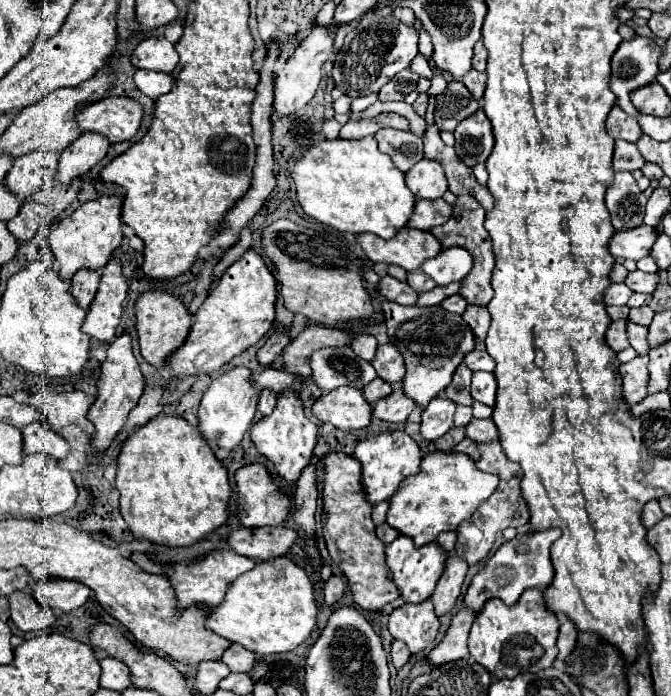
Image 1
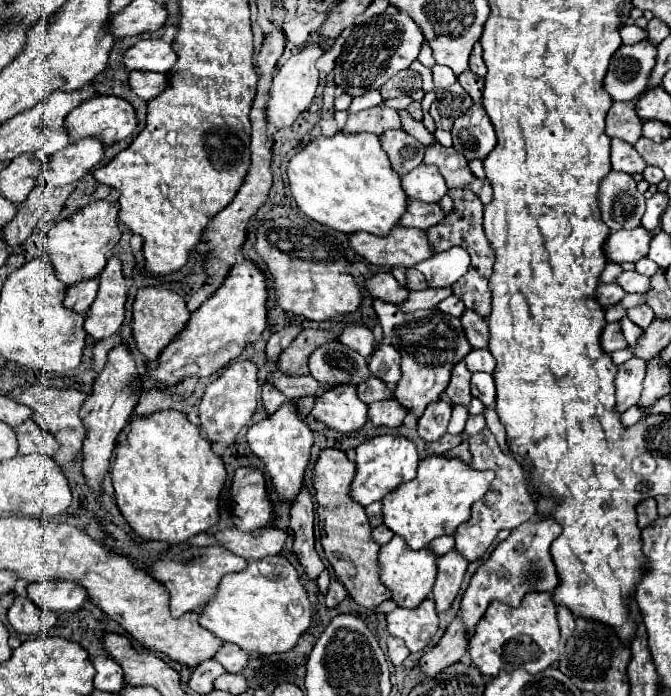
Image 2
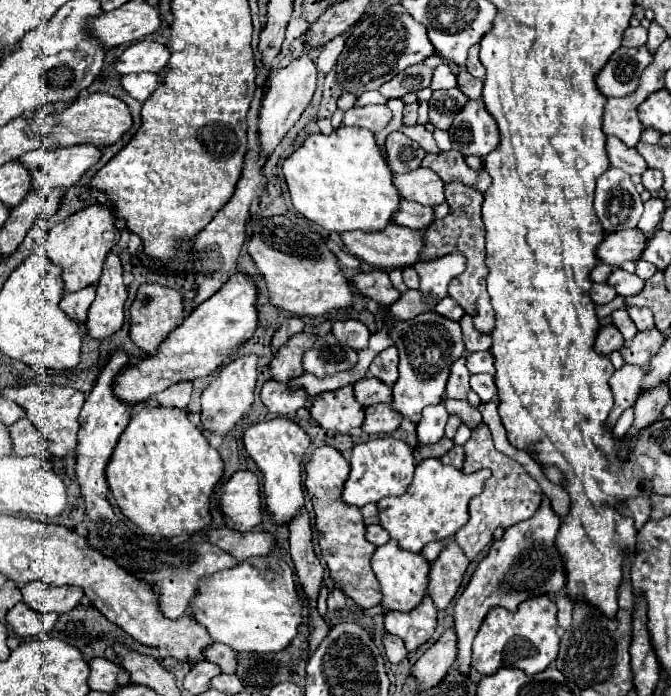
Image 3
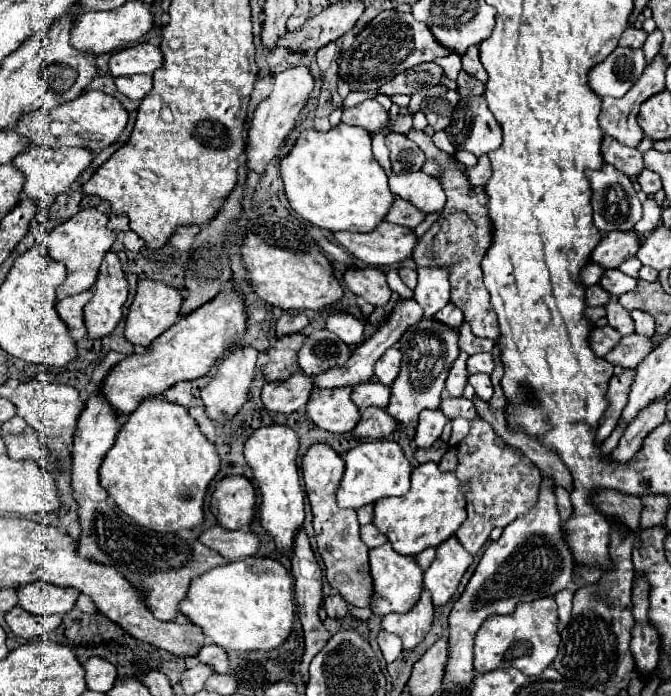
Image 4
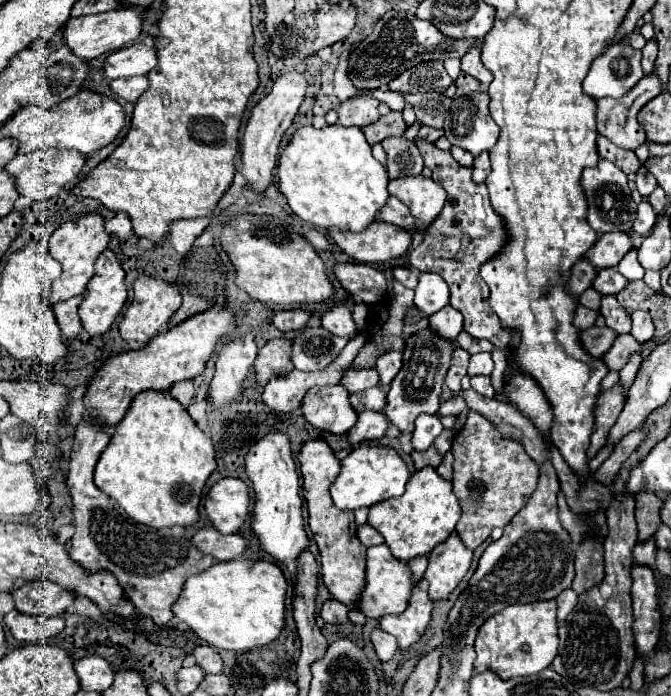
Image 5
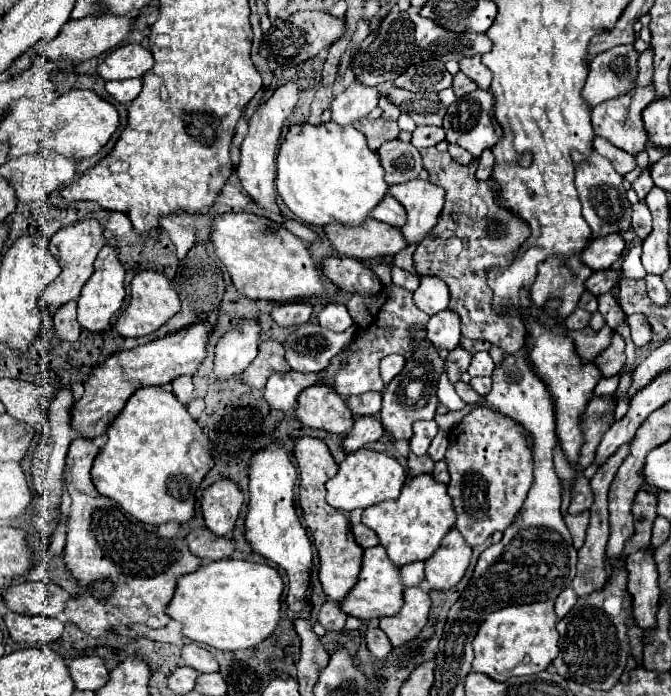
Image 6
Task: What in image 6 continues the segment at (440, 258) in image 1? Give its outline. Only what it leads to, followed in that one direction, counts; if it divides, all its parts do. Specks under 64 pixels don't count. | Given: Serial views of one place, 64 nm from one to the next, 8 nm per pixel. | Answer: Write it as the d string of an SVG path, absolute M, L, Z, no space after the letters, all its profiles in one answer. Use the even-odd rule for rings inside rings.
M422 276L420 286L414 292L414 304L426 312L428 316L434 316L448 308L448 286L432 276Z

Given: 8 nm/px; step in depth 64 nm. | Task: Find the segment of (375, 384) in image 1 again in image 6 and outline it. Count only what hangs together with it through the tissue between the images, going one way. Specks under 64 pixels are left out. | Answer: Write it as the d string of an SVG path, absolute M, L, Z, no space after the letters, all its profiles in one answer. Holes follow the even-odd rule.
M368 392L368 394L346 398L346 406L348 406L348 410L352 410L354 418L376 416L380 412L380 404L382 404L382 394L380 392Z

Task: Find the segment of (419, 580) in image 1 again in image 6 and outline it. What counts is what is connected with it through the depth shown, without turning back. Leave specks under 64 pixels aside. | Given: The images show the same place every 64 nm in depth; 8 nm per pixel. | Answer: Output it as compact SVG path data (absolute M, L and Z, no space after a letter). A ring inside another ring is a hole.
M374 546L364 550L362 556L362 568L356 586L344 600L340 600L340 608L344 608L344 614L368 620L368 618L384 618L394 616L402 608L402 584L400 584L400 572L390 564L386 552L382 546Z

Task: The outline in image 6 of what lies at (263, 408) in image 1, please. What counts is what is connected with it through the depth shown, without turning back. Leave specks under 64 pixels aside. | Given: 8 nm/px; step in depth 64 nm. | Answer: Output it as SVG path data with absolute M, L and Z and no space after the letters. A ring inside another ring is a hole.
M294 370L276 372L266 382L264 400L274 410L292 410L296 406L298 394L312 384L318 384L316 374L302 374L302 372L294 372Z

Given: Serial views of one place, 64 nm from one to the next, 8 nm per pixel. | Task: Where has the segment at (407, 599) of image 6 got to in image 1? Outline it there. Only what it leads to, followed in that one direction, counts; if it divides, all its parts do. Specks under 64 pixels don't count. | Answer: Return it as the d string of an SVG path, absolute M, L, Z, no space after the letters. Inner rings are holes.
M424 600L420 604L404 604L392 610L388 618L388 630L392 638L406 642L412 654L428 648L434 642L438 628L440 622L430 600Z

